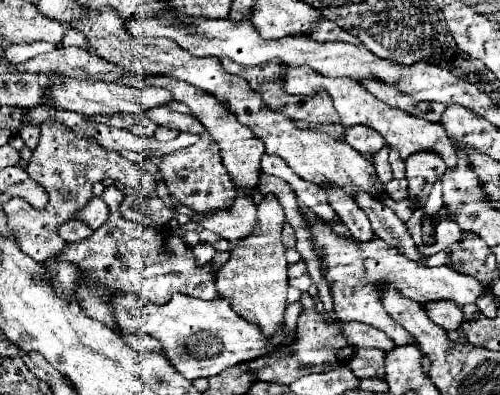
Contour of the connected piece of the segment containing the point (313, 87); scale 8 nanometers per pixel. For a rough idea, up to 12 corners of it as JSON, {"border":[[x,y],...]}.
{"border":[[305,74],[303,96],[325,88],[345,128],[377,130],[401,158],[457,154],[441,124],[389,108],[359,82]]}

